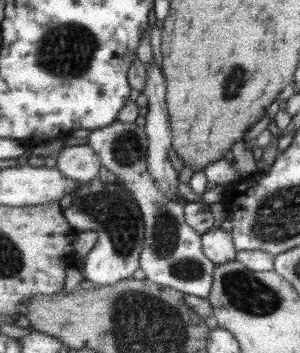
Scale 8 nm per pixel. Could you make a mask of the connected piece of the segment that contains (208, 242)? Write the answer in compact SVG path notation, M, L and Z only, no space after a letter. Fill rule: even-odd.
M212 228L202 234L203 253L214 262L214 265L224 265L234 261L239 250L235 246L232 234L222 228Z

